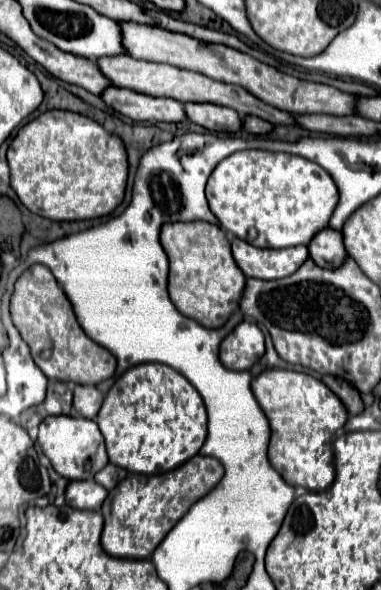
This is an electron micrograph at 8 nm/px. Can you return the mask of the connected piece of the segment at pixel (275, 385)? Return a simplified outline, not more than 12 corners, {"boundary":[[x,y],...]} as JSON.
{"boundary":[[268,369],[252,381],[292,487],[334,481],[332,443],[348,419],[316,377]]}

